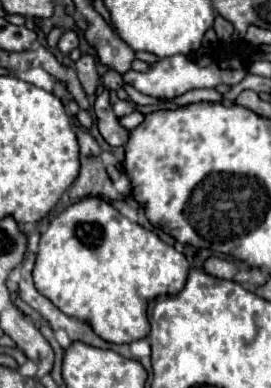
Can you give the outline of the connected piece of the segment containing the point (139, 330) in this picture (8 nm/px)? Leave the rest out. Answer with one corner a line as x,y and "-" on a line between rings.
83,198
49,222
47,232
41,234
33,268
35,288
45,298
49,298
63,314
87,322
97,336
113,344
131,344
135,340
147,338
147,304
157,296
181,292
187,282
187,274
189,262
183,254
161,242
157,234
121,216
101,198

